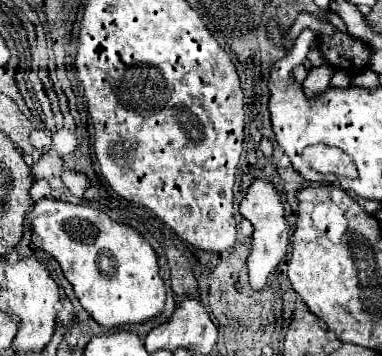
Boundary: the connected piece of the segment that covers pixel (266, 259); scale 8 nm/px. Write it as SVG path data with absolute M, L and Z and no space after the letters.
M253 180L253 184L249 186L247 194L241 200L239 212L243 218L251 220L255 232L253 232L253 250L249 254L249 280L251 286L255 290L263 288L269 280L269 276L273 274L273 270L277 268L277 264L283 260L283 256L287 254L287 246L289 246L289 232L291 232L291 224L287 222L285 216L285 204L281 200L281 192L279 188L269 182L269 180Z

